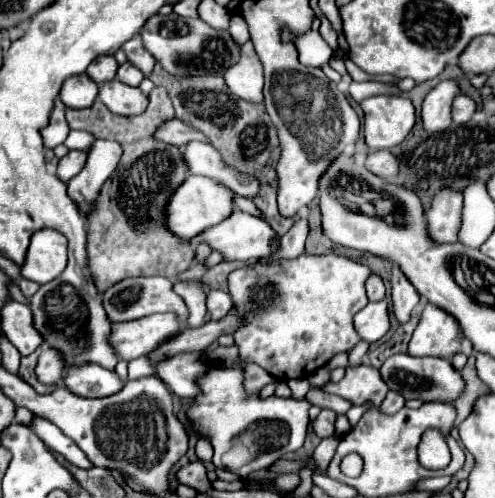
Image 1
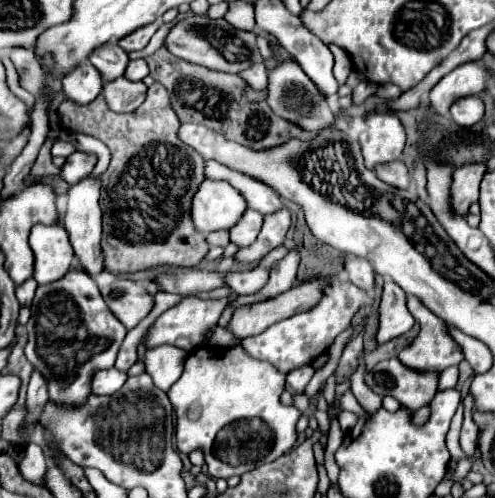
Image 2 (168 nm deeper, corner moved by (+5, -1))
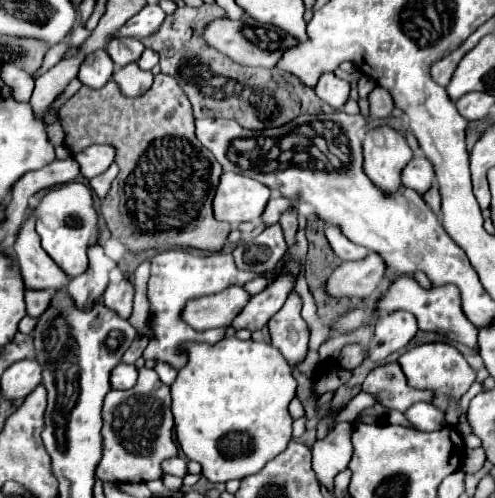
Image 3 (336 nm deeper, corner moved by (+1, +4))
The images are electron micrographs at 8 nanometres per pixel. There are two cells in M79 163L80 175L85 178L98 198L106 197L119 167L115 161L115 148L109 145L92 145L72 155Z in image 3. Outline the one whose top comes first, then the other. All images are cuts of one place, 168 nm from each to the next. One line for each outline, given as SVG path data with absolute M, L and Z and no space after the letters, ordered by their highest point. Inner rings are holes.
M92 145L72 155L79 163L80 175L87 181L103 174L115 161L115 148L109 145Z
M114 161L111 165L109 165L106 172L99 174L99 176L95 176L95 178L91 178L91 180L87 182L87 185L91 187L92 191L98 198L105 198L107 192L109 192L111 188L111 183L113 183L117 177L118 172L119 167L116 164L116 161Z

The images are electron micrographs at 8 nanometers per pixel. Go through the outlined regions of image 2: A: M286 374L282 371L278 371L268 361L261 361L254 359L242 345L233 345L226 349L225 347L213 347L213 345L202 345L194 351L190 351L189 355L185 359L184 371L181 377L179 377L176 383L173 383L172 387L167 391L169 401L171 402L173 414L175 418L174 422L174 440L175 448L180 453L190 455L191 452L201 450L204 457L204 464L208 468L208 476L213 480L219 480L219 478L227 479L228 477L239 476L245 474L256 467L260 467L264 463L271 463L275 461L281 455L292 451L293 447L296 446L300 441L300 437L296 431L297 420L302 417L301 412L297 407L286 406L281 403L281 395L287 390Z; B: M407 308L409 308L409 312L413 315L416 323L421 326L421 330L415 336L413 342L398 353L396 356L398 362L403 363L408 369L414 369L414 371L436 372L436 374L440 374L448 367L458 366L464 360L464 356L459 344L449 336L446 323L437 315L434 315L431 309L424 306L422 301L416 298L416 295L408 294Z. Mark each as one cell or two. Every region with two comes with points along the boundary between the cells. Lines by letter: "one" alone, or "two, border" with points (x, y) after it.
A: one
B: one

